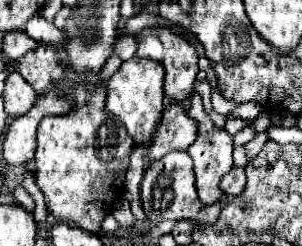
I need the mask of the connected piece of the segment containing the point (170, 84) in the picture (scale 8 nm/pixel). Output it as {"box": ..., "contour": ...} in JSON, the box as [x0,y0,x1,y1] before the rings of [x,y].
{"box":[137,28,197,102],"contour":[[[143,28],[137,36],[137,56],[159,60],[165,68],[165,96],[183,102],[193,92],[193,82],[197,76],[197,50],[185,38],[173,34],[169,28]]]}

